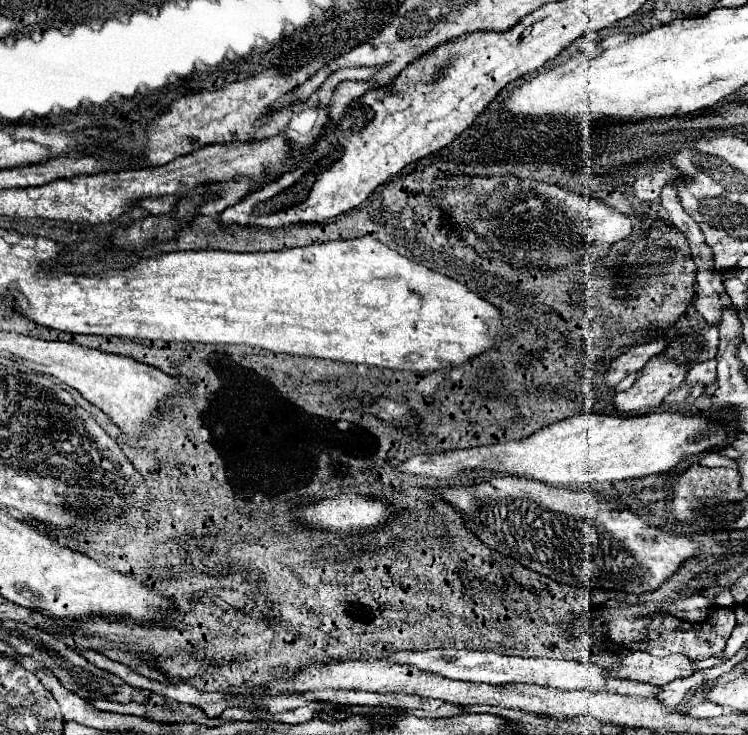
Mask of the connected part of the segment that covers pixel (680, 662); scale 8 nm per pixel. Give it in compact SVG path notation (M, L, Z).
M627 650L621 654L621 666L609 668L607 674L661 686L675 678L693 674L693 666L685 654L671 654L665 658L659 658L643 650Z

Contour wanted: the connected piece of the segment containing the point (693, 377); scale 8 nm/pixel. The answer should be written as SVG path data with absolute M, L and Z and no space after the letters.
M715 360L703 362L703 364L695 364L693 370L687 372L685 384L687 384L687 386L703 384L705 388L711 388L711 386L715 384Z

